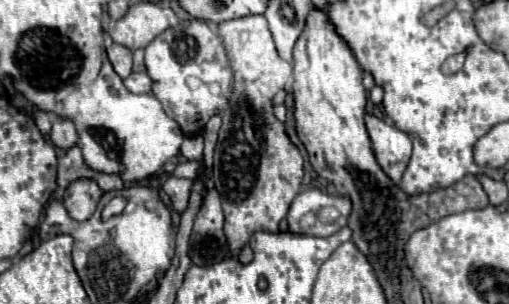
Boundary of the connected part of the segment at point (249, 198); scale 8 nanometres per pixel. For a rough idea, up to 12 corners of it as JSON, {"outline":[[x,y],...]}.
{"outline":[[264,16],[220,22],[234,84],[214,150],[228,248],[280,230],[304,158]]}

